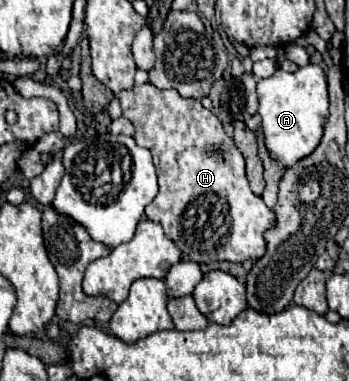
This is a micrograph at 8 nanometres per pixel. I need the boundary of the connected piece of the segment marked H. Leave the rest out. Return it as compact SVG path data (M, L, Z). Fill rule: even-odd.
M150 82L134 86L130 92L122 90L118 98L122 104L122 114L134 124L134 140L152 152L158 172L160 190L146 206L148 220L158 222L166 236L180 248L182 256L198 264L210 264L218 260L244 262L262 258L266 252L264 232L274 226L276 216L264 204L264 200L250 190L244 158L216 114L206 110L198 100L182 98L176 90L160 90Z

